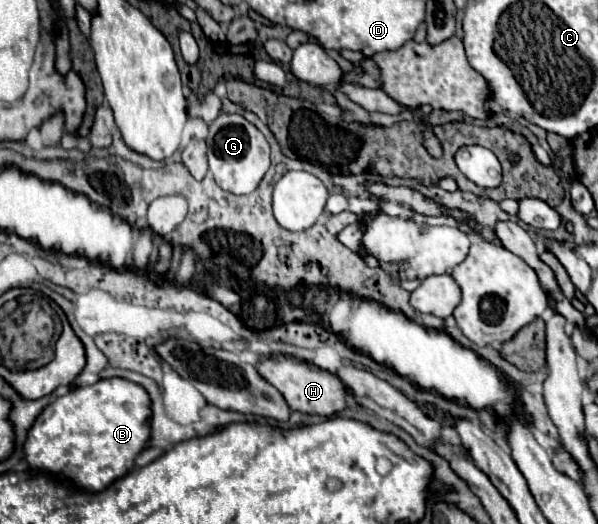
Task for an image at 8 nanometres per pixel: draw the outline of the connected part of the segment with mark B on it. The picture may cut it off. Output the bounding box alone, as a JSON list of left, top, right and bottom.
[23,377,151,491]

